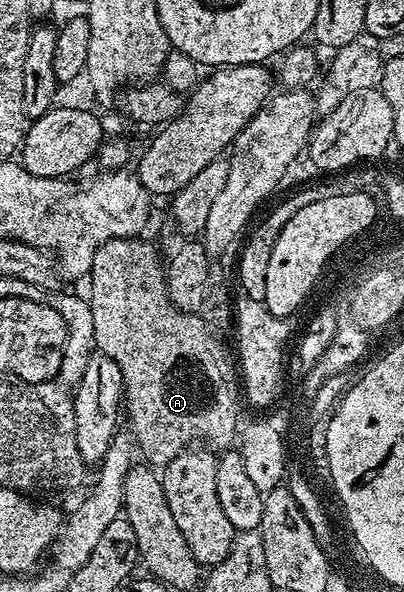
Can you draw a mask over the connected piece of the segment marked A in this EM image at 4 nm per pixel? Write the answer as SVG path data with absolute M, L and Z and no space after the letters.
M142 236L113 238L95 252L88 275L88 301L96 327L97 353L116 360L122 373L124 406L130 412L137 449L151 467L164 468L195 444L226 448L233 443L230 442L233 438L235 441L240 430L240 378L231 355L229 358L225 348L214 339L217 338L215 331L210 329L201 313L189 314L172 304L166 287L164 258L144 239Z

